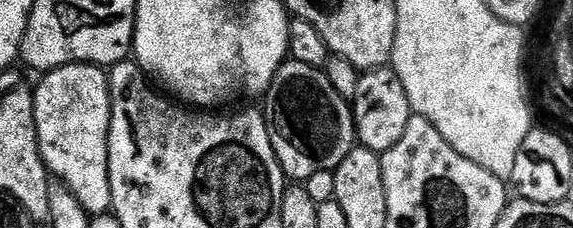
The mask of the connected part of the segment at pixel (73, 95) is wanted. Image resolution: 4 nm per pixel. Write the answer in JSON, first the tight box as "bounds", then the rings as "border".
{"bounds":[33,62,109,180],"border":[[[72,62],[70,66],[42,73],[38,91],[33,94],[33,119],[41,161],[45,163],[46,171],[57,180],[88,180],[93,174],[109,174],[109,166],[101,166],[101,162],[109,162],[109,141],[101,142],[101,138],[109,138],[109,131],[101,130],[97,118],[93,118],[89,69],[88,65]]]}

